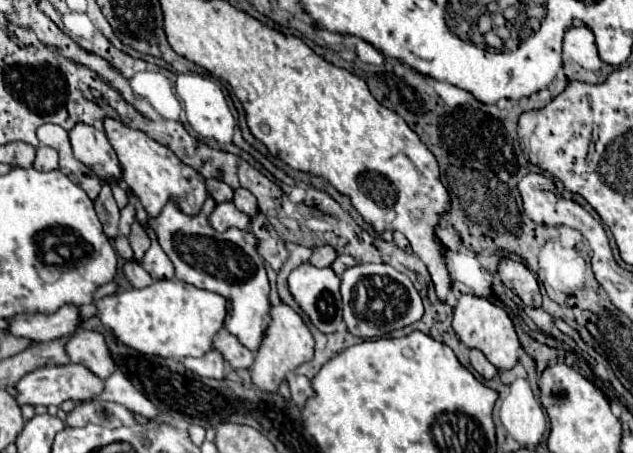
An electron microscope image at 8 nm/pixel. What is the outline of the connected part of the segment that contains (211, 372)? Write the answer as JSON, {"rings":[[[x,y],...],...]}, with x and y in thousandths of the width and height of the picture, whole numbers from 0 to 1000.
{"rings":[[[327,775],[321,788],[295,788],[286,797],[295,815],[302,815],[308,828],[318,828],[318,832],[333,832],[333,837],[349,837],[352,832],[352,815],[355,815],[355,801],[352,792],[346,792],[346,779],[343,775]]]}

